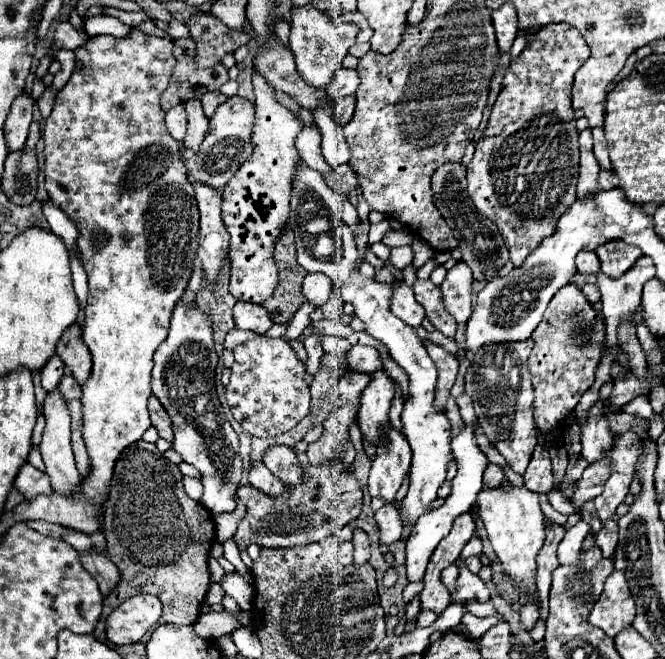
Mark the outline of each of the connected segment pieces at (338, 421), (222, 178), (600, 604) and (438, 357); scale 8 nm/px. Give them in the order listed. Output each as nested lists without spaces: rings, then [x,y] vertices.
[[[344,371],[338,381],[338,401],[336,409],[324,421],[324,433],[316,443],[308,445],[308,459],[312,465],[324,465],[342,455],[348,441],[348,429],[356,423],[360,409],[360,397],[364,387],[370,383],[368,373]]]
[[[228,97],[210,119],[210,131],[200,147],[200,155],[186,155],[186,149],[182,149],[184,165],[188,169],[190,183],[204,181],[216,189],[222,189],[240,169],[240,165],[252,155],[252,129],[254,129],[254,117],[256,109],[254,103],[244,97]]]
[[[614,569],[604,583],[604,591],[588,615],[588,623],[604,629],[608,637],[632,627],[636,617],[636,603],[628,589],[624,571]]]
[[[424,341],[424,347],[426,351],[430,353],[436,369],[438,369],[438,381],[436,381],[436,393],[434,393],[434,407],[436,411],[444,413],[446,411],[446,401],[450,397],[450,389],[454,385],[454,379],[458,375],[458,359],[444,351],[442,347],[430,343],[430,341]]]

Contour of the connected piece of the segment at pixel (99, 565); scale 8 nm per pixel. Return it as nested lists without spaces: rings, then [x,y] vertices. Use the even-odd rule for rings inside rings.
[[[94,549],[94,553],[80,553],[80,561],[82,561],[84,569],[98,581],[104,597],[120,583],[120,571],[98,549]]]

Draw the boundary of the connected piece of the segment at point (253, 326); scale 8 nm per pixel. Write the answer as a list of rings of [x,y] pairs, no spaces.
[[[242,303],[234,305],[234,323],[238,329],[250,329],[254,333],[266,333],[272,327],[268,311],[256,303]]]

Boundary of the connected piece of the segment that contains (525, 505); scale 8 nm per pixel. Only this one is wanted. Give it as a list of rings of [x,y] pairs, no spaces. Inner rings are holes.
[[[512,487],[510,491],[484,489],[478,493],[476,503],[478,515],[484,521],[488,539],[498,555],[498,561],[502,563],[504,573],[512,579],[516,591],[524,595],[528,603],[540,607],[540,601],[536,601],[536,555],[544,543],[544,513],[540,511],[538,493],[532,493],[526,487]]]

